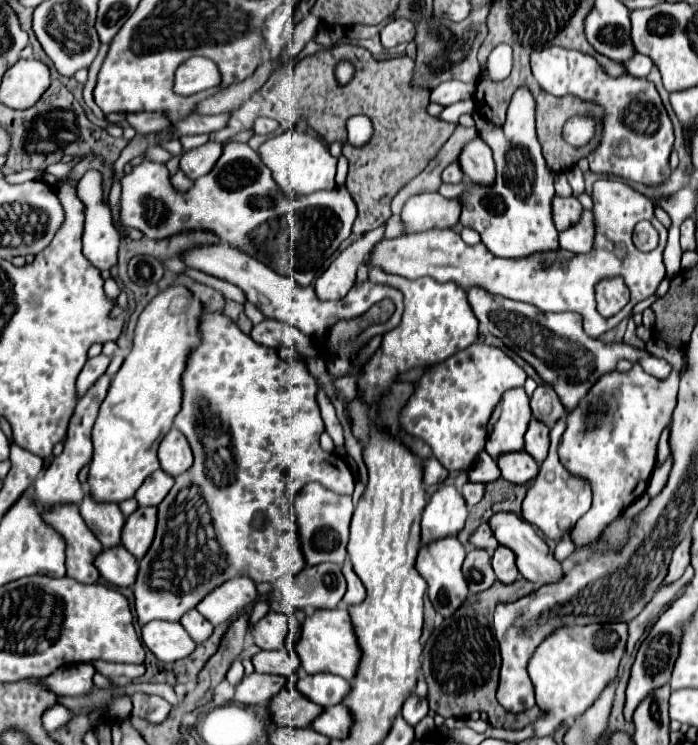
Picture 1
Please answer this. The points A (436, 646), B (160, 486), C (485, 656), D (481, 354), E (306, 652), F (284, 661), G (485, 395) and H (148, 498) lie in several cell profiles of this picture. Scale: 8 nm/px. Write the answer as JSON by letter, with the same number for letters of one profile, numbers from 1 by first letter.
{"A":1,"B":2,"C":1,"D":3,"E":4,"F":5,"G":3,"H":2}

